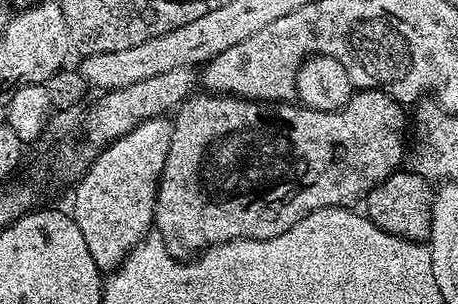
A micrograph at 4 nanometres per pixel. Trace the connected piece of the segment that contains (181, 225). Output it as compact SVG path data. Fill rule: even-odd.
M362 89L353 92L351 99L340 109L318 111L299 103L264 103L245 101L243 97L233 97L223 93L200 91L181 102L174 113L172 121L172 138L162 167L160 183L156 186L156 215L154 229L170 255L181 259L199 255L214 245L225 245L228 241L265 241L274 239L294 228L306 215L316 209L339 209L352 207L363 202L368 192L376 185L381 185L389 175L397 172L406 161L406 125L404 129L405 106L395 101L388 93L380 89Z

